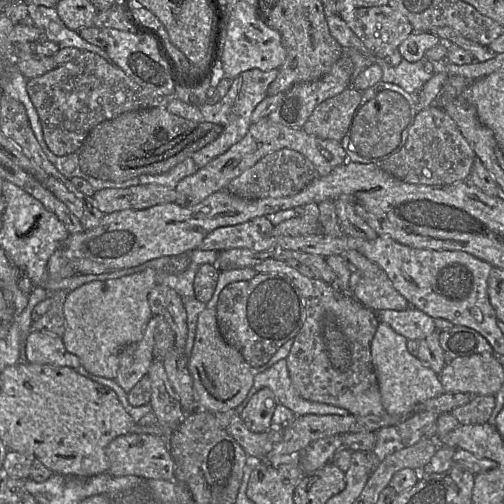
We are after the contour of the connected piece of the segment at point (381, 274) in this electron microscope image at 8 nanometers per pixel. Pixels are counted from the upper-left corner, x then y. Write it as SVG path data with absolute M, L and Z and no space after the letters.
M348 250L342 256L360 272L360 280L352 293L365 307L376 311L404 311L409 302L392 285L387 274L376 263L355 250Z

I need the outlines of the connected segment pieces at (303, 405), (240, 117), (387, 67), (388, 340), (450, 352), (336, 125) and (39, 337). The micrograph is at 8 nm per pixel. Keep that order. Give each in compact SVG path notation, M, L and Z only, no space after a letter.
M281 359L267 370L254 376L254 383L245 400L236 408L241 416L252 396L262 388L269 388L274 393L277 405L290 409L296 416L314 415L349 415L349 412L337 406L312 402L302 398L295 390L287 367L286 359Z
M250 69L244 71L233 79L228 92L220 101L215 104L207 102L199 107L204 122L219 124L223 127L223 130L214 141L191 155L198 168L205 166L211 160L226 152L246 135L251 125L251 116L255 107L267 96L268 87L276 79L278 72L279 69L269 71Z
M372 57L372 64L376 63L382 69L382 81L396 84L411 95L417 95L424 84L431 79L431 73L424 70L423 65L428 59L423 57L417 62L409 62L404 58L397 66L389 64L389 58Z
M380 322L378 325L371 341L371 357L378 379L382 405L389 415L407 414L417 404L445 393L439 374L413 356L407 349L407 339L386 323Z
M454 325L451 329L438 332L445 365L458 357L494 353L487 339L472 328Z
M349 86L318 104L302 129L321 139L341 142L362 99L362 92Z
M30 332L26 337L25 347L26 361L30 364L70 367L73 369L81 366L80 359L66 350L62 337Z

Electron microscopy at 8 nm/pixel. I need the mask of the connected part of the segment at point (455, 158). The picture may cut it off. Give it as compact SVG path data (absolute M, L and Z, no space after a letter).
M437 104L417 113L404 146L378 166L386 173L410 184L444 186L469 179L476 154L455 121Z

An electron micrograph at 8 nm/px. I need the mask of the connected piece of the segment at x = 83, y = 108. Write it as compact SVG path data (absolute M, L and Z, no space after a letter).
M88 51L42 76L29 79L26 89L39 116L44 140L56 156L77 152L89 132L103 121L126 112L166 108L170 99L175 97L140 86L120 67Z

